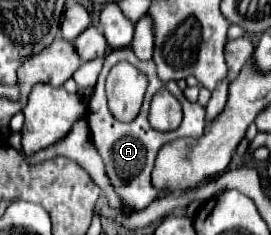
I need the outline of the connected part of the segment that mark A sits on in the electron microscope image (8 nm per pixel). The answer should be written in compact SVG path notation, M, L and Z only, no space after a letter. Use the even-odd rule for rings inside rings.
M125 47L125 49L113 49L105 55L105 63L103 63L103 71L97 79L97 85L95 85L95 91L93 91L93 97L91 97L91 103L89 103L89 115L87 115L87 123L89 123L89 131L91 131L91 141L95 143L95 147L99 149L103 161L105 161L105 169L107 169L107 175L111 179L111 183L115 185L115 191L119 193L119 197L133 205L137 211L139 209L145 209L147 205L151 205L153 201L157 199L163 199L163 197L169 197L171 191L169 189L157 189L151 181L151 171L153 171L153 163L155 163L155 157L159 153L159 149L169 143L169 141L175 141L175 139L181 139L181 137L201 137L203 133L203 127L205 127L205 109L199 105L199 103L189 103L183 95L183 91L177 87L175 81L169 81L169 83L163 83L157 73L155 73L155 63L153 61L141 61L135 57L135 53ZM119 61L129 61L131 65L135 65L137 69L141 69L147 77L149 77L149 87L147 87L147 93L145 93L145 101L143 101L143 107L141 107L141 113L129 121L129 123L123 123L123 121L117 121L113 117L113 113L109 111L107 107L107 97L105 97L105 77L109 73L109 69L119 63ZM161 87L167 87L177 99L179 103L183 105L183 123L179 125L177 131L169 131L169 133L161 133L161 131L155 131L149 121L147 121L147 113L149 113L149 103L151 103L151 97L161 89Z

